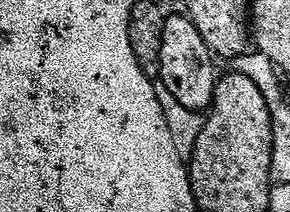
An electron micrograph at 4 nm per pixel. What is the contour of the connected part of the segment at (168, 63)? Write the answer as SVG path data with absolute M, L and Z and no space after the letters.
M169 16L162 31L162 51L160 52L159 80L164 81L168 93L184 109L207 110L216 93L218 72L214 54L208 49L199 34L198 27L187 16Z

